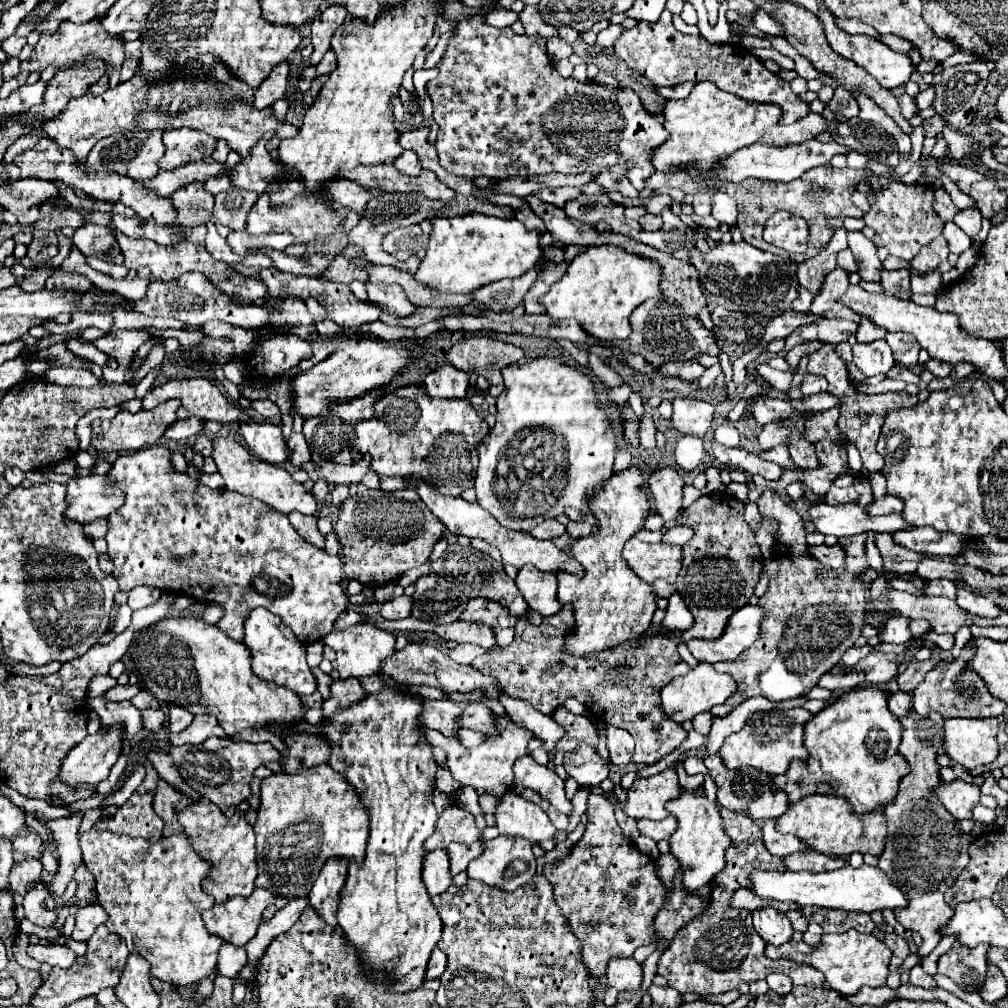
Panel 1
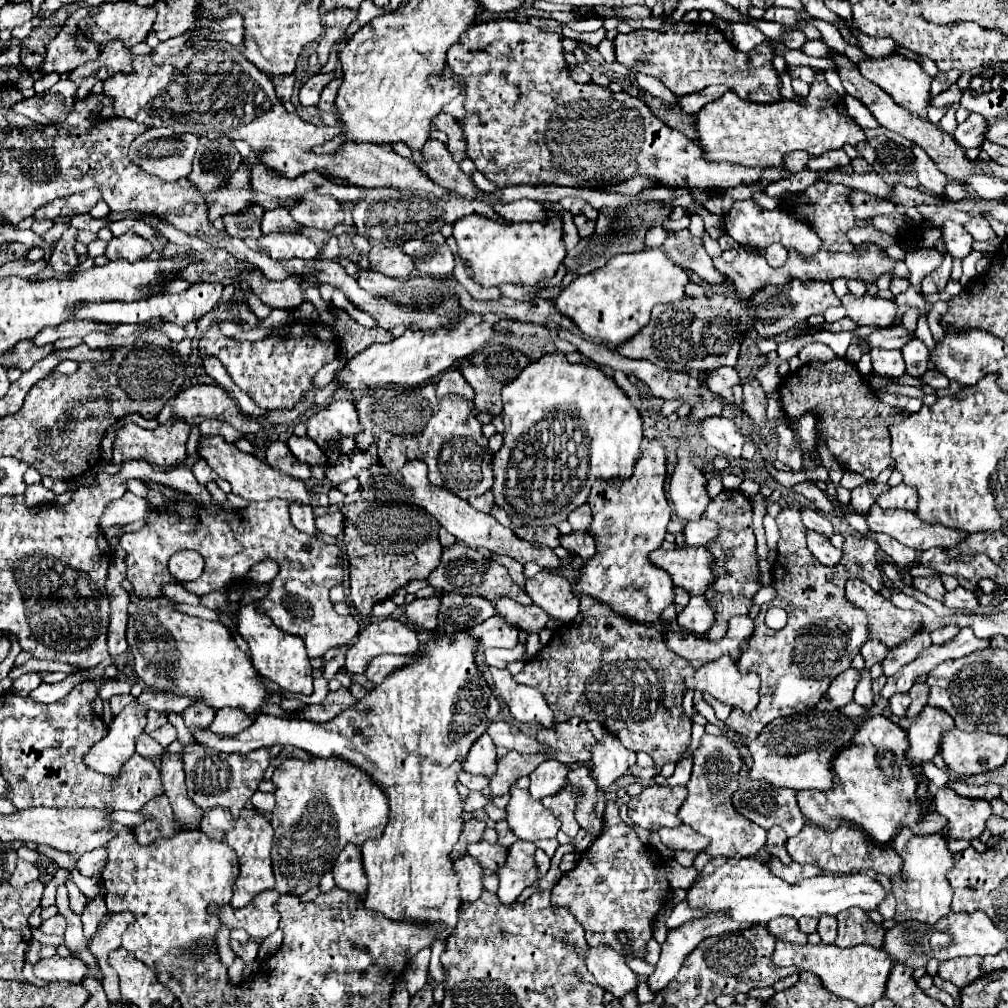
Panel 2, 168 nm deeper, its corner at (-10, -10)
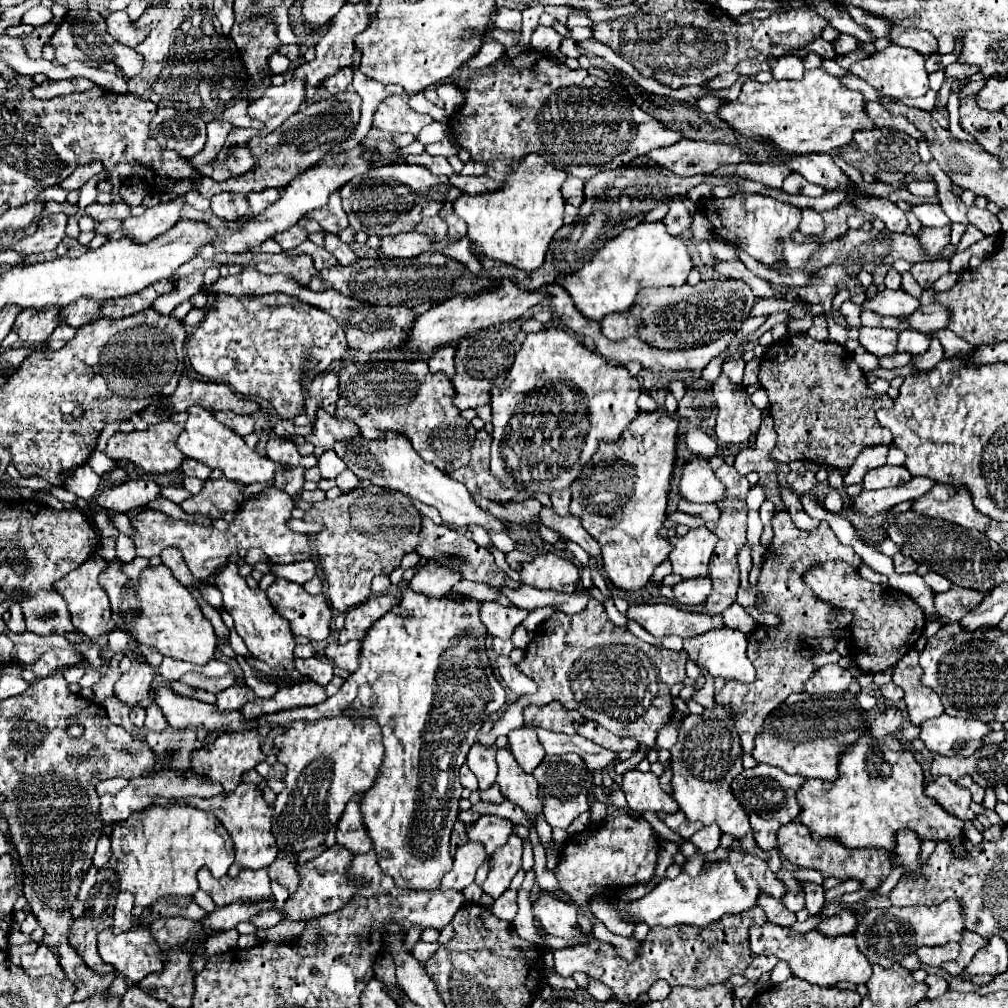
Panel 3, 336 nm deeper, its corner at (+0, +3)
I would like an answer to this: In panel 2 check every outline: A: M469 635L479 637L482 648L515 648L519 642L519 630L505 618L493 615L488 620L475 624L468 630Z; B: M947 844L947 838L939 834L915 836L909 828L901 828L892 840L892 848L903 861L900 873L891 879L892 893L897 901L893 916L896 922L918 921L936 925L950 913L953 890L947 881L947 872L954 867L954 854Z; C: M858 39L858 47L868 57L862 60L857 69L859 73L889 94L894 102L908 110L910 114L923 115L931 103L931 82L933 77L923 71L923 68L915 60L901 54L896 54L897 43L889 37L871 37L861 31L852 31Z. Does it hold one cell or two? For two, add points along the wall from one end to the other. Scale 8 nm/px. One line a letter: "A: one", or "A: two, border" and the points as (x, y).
A: one
B: one
C: two, border (895, 53), (888, 54), (885, 57), (868, 57)

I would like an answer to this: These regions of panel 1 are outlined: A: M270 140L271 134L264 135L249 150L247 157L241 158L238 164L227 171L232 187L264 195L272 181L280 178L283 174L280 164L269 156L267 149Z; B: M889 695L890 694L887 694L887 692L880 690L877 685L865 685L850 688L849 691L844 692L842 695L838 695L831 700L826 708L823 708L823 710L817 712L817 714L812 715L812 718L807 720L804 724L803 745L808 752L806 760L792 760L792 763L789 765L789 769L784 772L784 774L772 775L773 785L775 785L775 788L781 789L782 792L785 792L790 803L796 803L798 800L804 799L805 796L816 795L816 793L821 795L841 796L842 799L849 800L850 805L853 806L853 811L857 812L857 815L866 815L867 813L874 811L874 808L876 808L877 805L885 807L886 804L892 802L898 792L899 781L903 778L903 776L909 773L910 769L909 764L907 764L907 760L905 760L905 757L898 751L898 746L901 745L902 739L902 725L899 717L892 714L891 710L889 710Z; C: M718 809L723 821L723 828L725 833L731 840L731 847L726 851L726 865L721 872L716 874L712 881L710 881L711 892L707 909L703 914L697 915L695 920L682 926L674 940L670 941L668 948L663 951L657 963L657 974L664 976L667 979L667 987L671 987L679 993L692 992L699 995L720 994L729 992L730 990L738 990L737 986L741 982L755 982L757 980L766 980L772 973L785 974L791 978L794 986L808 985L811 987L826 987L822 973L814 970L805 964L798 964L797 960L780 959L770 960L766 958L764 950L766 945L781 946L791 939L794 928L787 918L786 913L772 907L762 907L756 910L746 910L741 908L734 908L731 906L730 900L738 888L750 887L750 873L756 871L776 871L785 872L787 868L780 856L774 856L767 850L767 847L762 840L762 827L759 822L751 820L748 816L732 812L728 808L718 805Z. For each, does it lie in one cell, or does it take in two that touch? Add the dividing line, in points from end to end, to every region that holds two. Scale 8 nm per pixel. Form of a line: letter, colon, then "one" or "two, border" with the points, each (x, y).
A: one
B: one
C: two, border (752, 911), (752, 925), (756, 933), (766, 944)

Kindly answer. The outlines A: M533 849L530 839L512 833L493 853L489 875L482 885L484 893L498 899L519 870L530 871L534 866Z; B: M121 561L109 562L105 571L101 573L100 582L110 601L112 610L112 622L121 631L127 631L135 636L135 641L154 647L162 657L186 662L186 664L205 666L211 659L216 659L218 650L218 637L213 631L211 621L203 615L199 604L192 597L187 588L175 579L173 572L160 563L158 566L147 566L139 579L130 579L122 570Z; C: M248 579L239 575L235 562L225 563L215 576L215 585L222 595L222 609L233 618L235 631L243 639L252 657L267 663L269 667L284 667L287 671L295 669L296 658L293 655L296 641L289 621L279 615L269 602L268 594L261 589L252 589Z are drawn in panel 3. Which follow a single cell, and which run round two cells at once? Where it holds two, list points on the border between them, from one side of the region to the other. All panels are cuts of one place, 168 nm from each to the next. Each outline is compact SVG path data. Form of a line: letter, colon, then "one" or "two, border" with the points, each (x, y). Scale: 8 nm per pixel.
A: two, border (523, 838), (521, 840), (521, 868)
B: one
C: one

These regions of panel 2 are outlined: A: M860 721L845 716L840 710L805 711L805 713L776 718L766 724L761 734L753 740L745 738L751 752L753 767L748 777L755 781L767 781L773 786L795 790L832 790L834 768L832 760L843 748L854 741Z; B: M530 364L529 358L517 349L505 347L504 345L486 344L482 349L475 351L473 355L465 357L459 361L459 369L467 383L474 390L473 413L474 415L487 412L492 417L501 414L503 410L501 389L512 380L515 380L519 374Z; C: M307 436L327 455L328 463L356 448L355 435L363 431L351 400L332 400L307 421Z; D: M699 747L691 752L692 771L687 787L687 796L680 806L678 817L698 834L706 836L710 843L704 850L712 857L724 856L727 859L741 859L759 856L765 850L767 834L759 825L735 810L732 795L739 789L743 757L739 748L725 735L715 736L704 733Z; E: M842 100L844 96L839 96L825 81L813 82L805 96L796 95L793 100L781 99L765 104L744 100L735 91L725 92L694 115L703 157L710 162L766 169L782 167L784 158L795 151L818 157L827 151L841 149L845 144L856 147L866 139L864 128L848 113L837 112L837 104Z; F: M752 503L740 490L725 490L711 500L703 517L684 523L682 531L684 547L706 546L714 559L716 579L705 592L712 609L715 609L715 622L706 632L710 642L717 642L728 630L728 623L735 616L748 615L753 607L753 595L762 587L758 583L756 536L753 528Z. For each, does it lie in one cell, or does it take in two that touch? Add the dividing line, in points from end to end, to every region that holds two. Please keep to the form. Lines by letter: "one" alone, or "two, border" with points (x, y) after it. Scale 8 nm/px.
A: one
B: one
C: one
D: one
E: one
F: two, border (703, 517), (708, 517), (718, 525), (718, 533), (705, 545)

